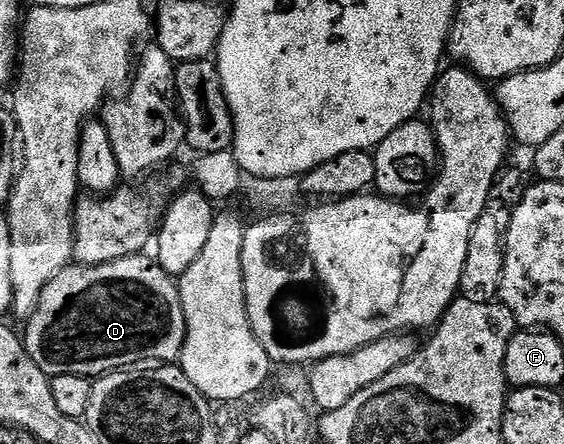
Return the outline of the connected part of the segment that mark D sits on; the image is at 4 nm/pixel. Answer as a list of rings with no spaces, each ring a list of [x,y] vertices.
[[[146,253],[129,255],[128,257],[120,257],[116,261],[101,263],[95,267],[71,265],[66,267],[56,277],[52,277],[52,279],[44,285],[36,309],[32,313],[32,317],[25,320],[24,323],[24,327],[26,327],[26,331],[24,330],[26,352],[28,353],[28,357],[32,357],[32,361],[36,361],[36,365],[40,365],[40,369],[43,373],[49,376],[84,375],[87,377],[97,377],[105,375],[108,371],[130,369],[135,365],[145,364],[147,361],[153,361],[158,365],[174,365],[181,360],[184,341],[186,340],[186,318],[184,317],[182,302],[180,301],[178,285],[175,276],[165,271],[165,269],[158,264],[157,258],[150,256],[149,259],[148,256],[149,254]]]

